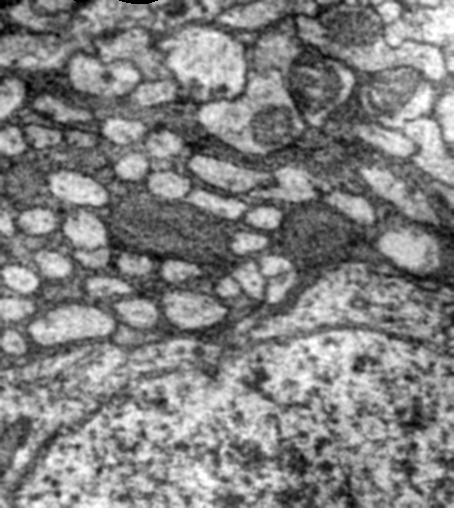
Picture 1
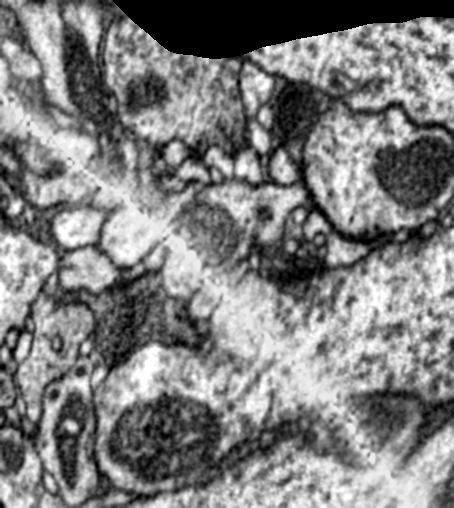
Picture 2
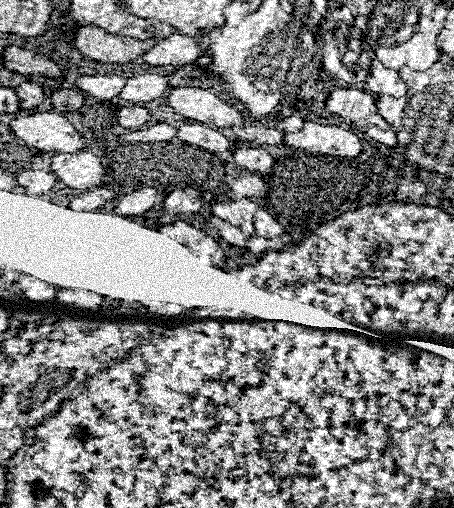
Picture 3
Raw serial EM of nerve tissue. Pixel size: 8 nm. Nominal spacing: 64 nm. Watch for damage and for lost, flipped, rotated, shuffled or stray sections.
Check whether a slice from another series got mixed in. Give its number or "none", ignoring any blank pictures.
2

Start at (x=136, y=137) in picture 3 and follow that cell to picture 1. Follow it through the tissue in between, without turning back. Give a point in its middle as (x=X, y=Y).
(x=169, y=185)

